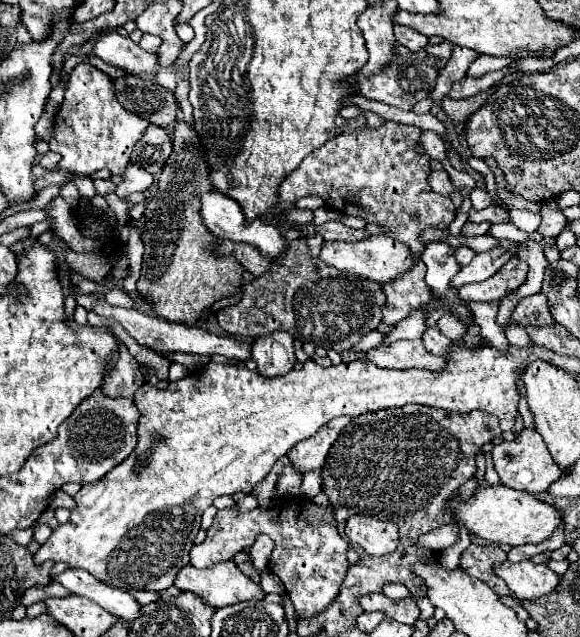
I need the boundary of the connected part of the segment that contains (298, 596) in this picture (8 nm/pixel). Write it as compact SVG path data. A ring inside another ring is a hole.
M283 497L275 501L271 509L253 509L249 513L237 513L237 507L217 511L213 525L207 529L207 539L191 549L191 565L205 569L217 561L231 561L235 553L241 553L253 545L259 533L267 533L275 541L275 549L269 559L269 569L277 573L285 585L285 591L295 607L295 619L313 617L329 607L337 597L339 587L349 569L345 551L345 539L337 533L331 507L317 507L301 497Z

